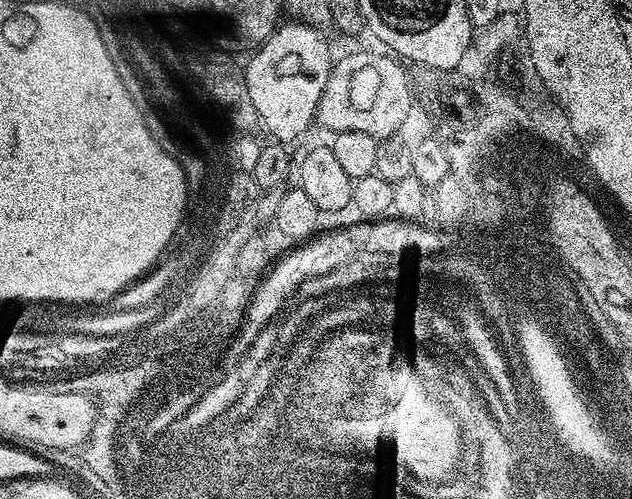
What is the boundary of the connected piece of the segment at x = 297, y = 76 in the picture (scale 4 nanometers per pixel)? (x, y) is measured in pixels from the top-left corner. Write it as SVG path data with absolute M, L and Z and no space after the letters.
M288 21L285 27L277 26L257 46L261 47L249 57L248 64L243 64L244 91L250 107L275 142L292 145L299 135L307 133L308 126L313 126L318 101L334 62L334 55L328 52L328 43L320 31L311 23Z

